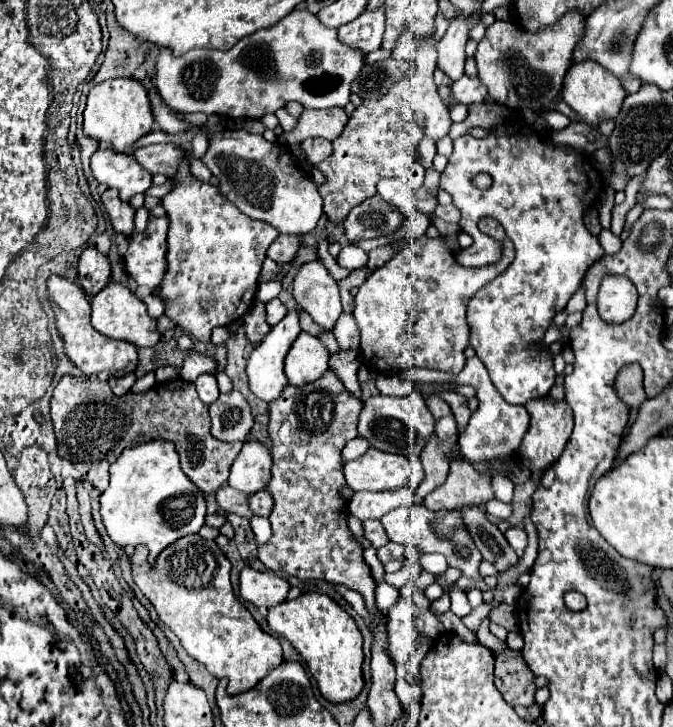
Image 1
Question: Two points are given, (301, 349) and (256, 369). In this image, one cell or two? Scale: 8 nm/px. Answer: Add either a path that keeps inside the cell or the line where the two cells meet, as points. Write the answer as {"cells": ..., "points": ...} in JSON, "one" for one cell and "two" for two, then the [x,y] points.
{"cells":"two","points":[[288,384],[288,379],[284,372],[284,360],[291,345],[293,345],[302,330]]}

